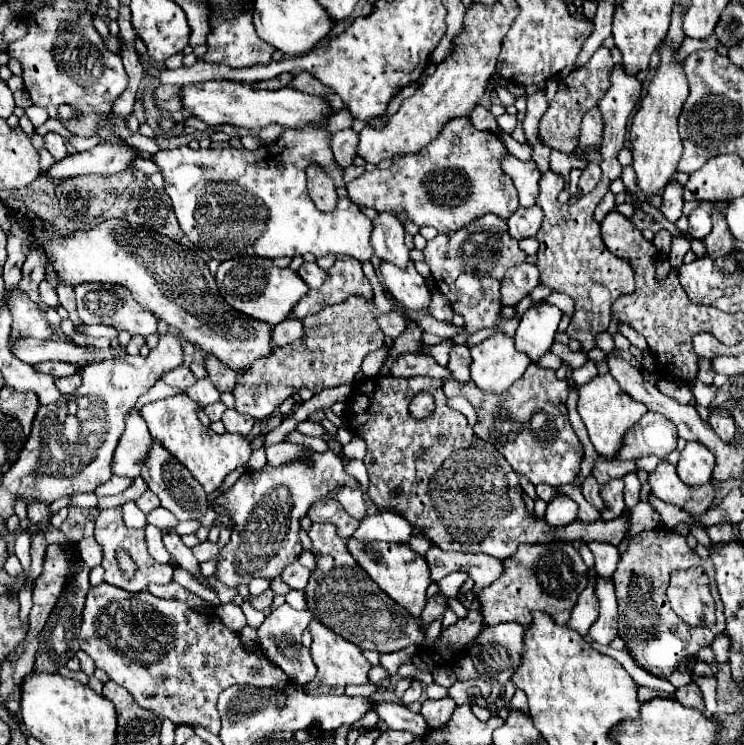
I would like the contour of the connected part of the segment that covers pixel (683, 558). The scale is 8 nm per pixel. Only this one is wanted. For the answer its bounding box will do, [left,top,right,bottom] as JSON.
[613,527,725,675]

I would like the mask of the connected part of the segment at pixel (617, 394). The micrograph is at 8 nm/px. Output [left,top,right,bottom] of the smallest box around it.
[577,373,647,459]

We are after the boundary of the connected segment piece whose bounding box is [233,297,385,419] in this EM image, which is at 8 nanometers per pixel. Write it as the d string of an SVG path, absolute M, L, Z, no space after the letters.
M349 297L339 305L331 305L315 315L309 315L303 327L303 343L277 347L265 361L255 361L249 371L239 375L233 389L235 411L253 419L265 419L287 397L301 389L319 393L329 387L351 383L353 377L361 371L363 357L379 349L385 341L377 319L369 313L369 303L361 297Z

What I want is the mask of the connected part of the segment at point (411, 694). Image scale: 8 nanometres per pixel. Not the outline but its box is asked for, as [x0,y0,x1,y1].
[403,679,423,705]

